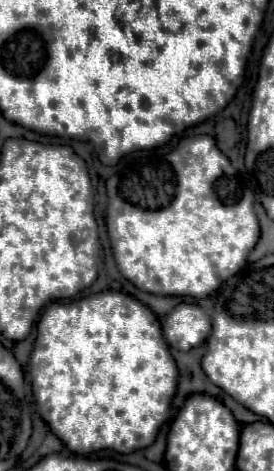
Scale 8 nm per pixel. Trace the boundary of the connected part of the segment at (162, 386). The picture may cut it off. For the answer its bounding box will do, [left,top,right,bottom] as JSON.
[29,291,179,455]

